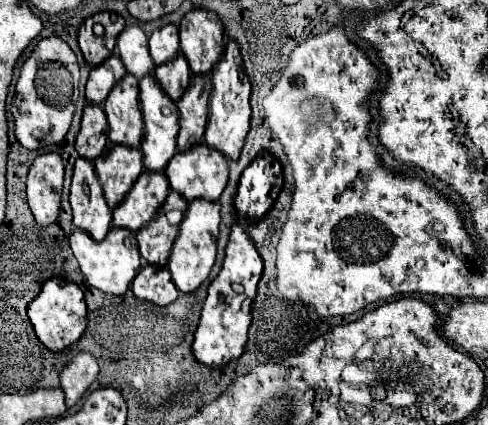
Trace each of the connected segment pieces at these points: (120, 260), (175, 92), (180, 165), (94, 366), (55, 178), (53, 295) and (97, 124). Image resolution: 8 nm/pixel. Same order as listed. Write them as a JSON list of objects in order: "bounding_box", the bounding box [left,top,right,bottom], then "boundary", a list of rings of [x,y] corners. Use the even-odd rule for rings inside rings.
[{"bounding_box":[70,227,142,295],"boundary":[[[112,227],[110,233],[104,237],[104,241],[92,241],[92,237],[88,237],[88,233],[84,233],[82,229],[74,229],[74,233],[70,235],[70,247],[88,283],[106,293],[124,295],[142,265],[140,251],[136,245],[136,233],[128,229]]]},{"bounding_box":[154,55,190,101],"boundary":[[[184,55],[176,57],[176,61],[168,61],[168,65],[158,65],[154,69],[158,83],[162,85],[162,89],[174,99],[178,101],[182,97],[182,93],[186,91],[188,83],[190,83],[190,69],[188,69],[188,61],[184,61]]]},{"bounding_box":[166,145,228,201],"boundary":[[[196,145],[192,151],[178,151],[172,161],[166,165],[166,177],[170,181],[170,187],[178,193],[184,195],[186,201],[192,201],[192,199],[208,199],[208,201],[216,201],[220,197],[220,193],[224,191],[226,183],[228,183],[228,159],[208,147],[208,145]]]},{"bounding_box":[60,351,98,407],"boundary":[[[80,351],[60,373],[60,387],[66,395],[66,407],[74,407],[90,383],[98,377],[98,361],[88,353]]]},{"bounding_box":[28,153,64,225],"boundary":[[[44,153],[34,159],[28,171],[28,205],[38,225],[52,225],[58,219],[64,181],[64,163],[56,153]]]},{"bounding_box":[28,277,86,351],"boundary":[[[52,277],[42,285],[42,291],[36,299],[28,303],[28,319],[36,331],[36,337],[50,349],[50,351],[64,351],[66,347],[74,345],[84,329],[86,329],[86,303],[82,289],[62,277]]]},{"bounding_box":[76,103,108,159],"boundary":[[[88,103],[82,115],[82,127],[76,137],[76,151],[86,159],[96,159],[108,139],[108,121],[100,105]]]}]

